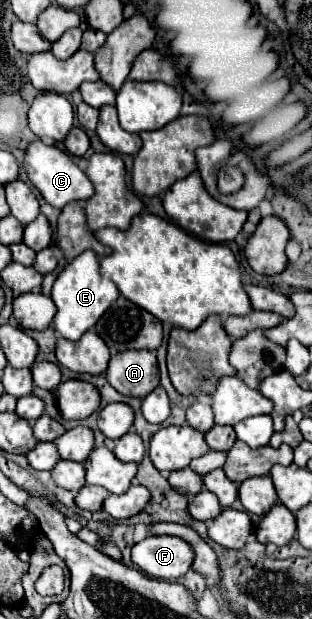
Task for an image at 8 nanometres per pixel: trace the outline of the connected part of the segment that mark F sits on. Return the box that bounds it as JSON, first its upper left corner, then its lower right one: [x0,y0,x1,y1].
[132,536,192,580]

